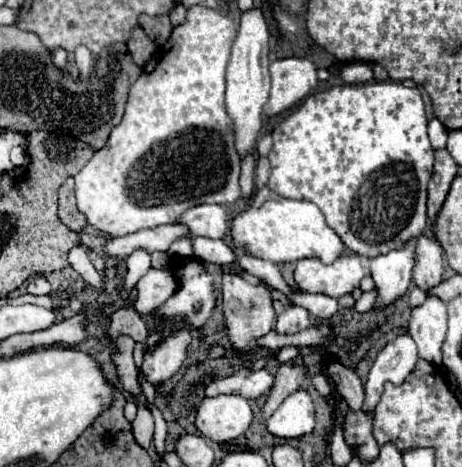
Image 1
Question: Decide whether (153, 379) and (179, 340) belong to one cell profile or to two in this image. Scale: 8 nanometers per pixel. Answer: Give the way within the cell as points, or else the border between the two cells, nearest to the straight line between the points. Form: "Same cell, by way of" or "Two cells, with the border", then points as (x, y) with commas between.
Same cell, by way of (155, 375), (157, 365)

